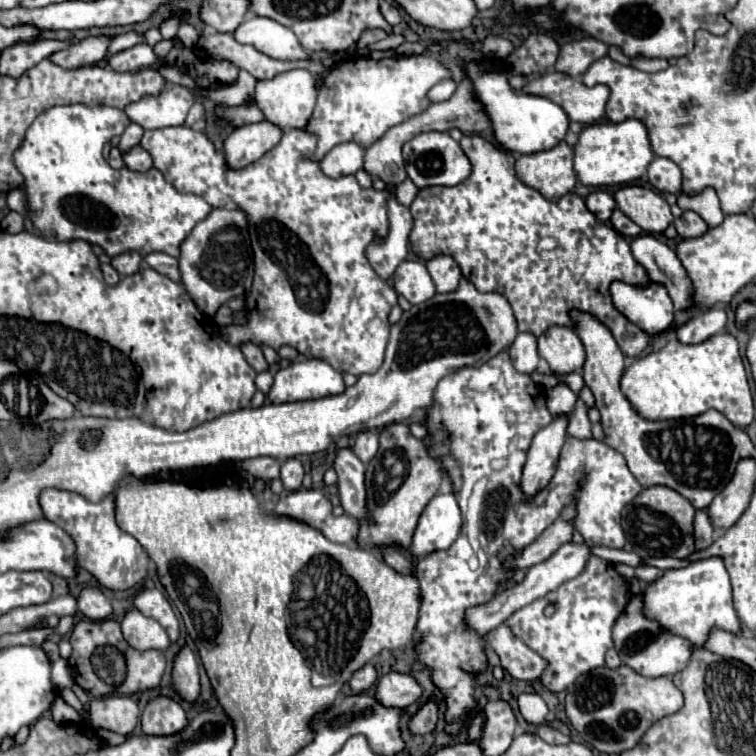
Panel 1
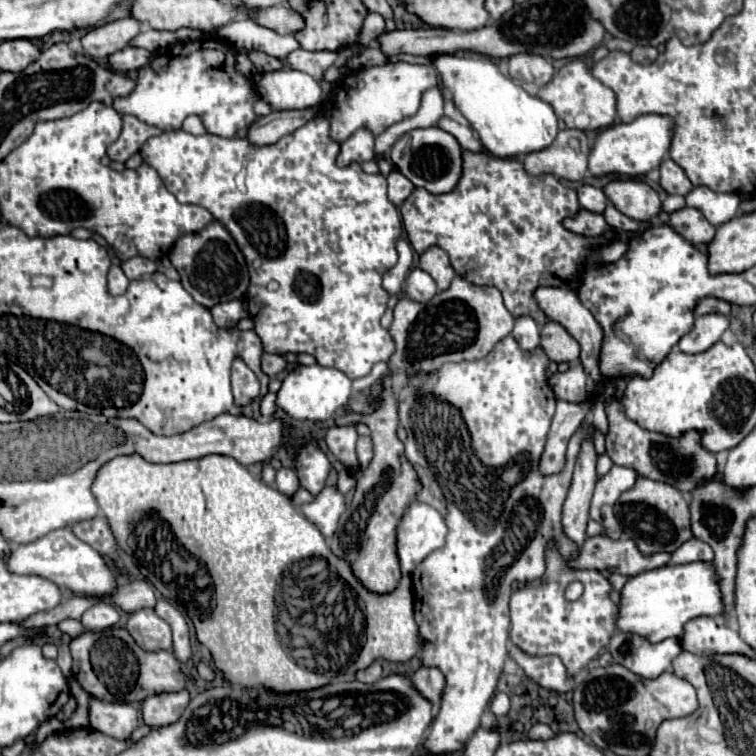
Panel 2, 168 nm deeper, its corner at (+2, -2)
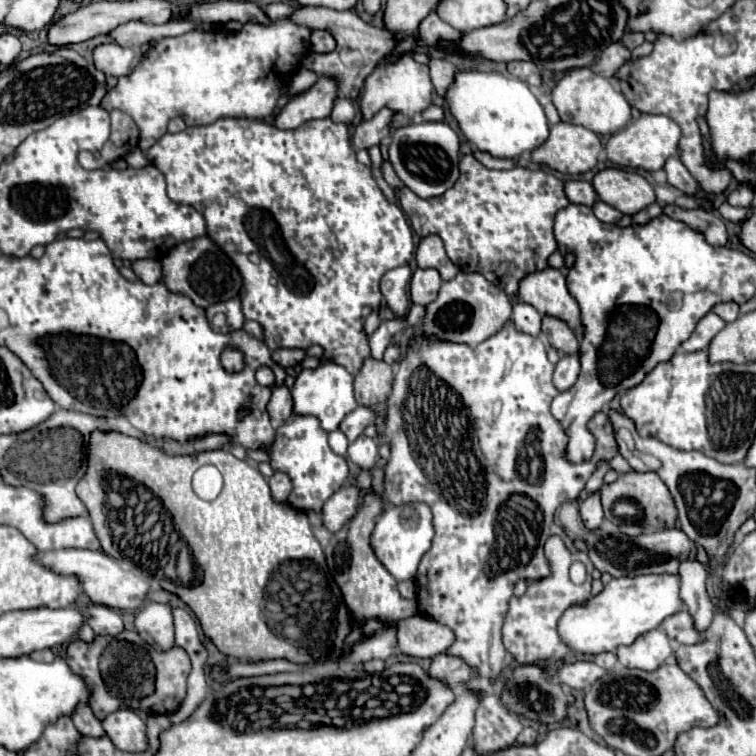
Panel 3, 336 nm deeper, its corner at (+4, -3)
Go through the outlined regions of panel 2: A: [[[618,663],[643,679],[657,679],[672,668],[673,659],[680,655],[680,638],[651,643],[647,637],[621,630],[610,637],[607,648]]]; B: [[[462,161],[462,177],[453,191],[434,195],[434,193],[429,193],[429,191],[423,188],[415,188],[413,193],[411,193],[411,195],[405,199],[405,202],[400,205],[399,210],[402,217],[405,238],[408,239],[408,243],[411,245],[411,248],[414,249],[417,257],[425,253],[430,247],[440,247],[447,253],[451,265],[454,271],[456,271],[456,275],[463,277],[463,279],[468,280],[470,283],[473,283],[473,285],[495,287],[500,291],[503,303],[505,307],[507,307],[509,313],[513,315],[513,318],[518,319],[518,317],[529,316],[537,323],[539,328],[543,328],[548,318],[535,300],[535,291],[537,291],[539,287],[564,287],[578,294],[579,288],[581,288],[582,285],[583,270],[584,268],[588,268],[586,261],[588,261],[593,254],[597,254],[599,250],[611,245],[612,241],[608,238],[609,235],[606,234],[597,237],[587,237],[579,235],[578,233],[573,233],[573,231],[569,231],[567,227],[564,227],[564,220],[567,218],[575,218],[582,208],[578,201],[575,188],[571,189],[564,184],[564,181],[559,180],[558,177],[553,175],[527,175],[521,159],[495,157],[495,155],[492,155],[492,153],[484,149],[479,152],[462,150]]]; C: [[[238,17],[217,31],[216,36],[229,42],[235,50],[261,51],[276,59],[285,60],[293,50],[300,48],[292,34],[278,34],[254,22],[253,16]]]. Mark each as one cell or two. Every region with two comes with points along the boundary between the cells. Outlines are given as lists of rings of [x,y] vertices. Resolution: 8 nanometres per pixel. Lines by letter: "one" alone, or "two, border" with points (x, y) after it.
A: one
B: one
C: one

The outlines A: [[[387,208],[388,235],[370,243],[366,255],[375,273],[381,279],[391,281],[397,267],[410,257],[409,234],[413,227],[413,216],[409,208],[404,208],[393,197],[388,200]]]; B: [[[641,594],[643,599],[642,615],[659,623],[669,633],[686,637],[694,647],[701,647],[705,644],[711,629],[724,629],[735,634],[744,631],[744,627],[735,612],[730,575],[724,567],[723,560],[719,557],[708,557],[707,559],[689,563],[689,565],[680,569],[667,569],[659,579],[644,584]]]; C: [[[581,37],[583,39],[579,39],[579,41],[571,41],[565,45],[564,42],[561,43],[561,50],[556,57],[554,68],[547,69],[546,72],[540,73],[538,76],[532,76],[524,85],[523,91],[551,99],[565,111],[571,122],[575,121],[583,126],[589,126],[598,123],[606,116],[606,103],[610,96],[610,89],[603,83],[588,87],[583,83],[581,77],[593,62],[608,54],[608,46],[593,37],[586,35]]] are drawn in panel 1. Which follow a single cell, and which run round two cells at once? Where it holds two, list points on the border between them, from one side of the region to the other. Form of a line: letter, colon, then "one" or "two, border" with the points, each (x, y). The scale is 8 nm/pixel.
A: one
B: one
C: two, border (552, 69), (571, 76), (580, 77)

